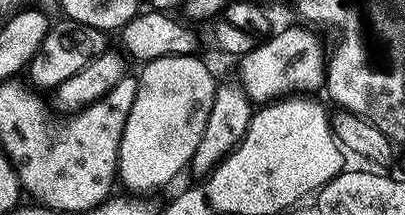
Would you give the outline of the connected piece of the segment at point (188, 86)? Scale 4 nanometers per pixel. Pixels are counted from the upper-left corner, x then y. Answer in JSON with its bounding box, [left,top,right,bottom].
[116,54,214,193]

